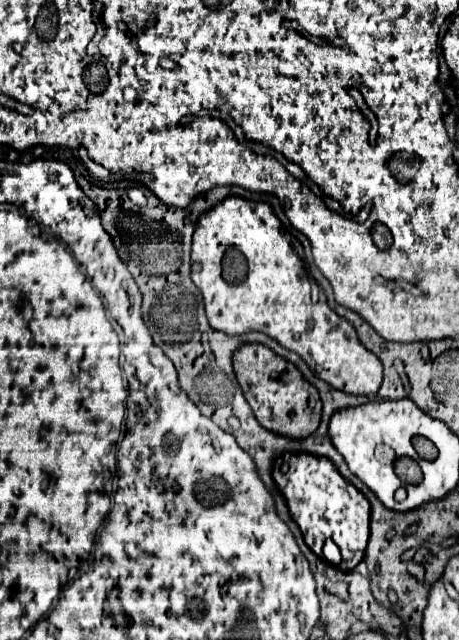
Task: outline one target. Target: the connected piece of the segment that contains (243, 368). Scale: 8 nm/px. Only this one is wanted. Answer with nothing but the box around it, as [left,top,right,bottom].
[233,343,321,437]

